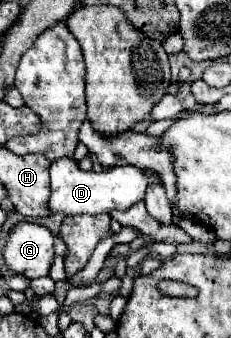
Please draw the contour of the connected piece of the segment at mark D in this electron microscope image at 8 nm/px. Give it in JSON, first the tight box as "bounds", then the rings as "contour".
{"bounds":[49,158,151,214],"contour":[[[59,158],[51,162],[51,202],[49,208],[53,214],[99,214],[99,212],[113,212],[113,210],[129,210],[137,202],[143,202],[143,194],[151,178],[137,166],[115,166],[105,172],[83,172],[73,158]]]}

